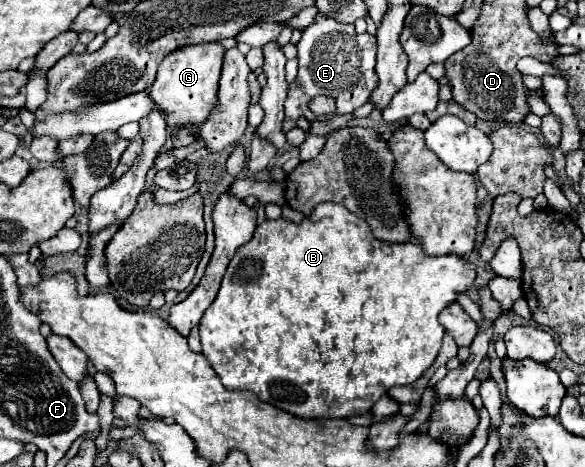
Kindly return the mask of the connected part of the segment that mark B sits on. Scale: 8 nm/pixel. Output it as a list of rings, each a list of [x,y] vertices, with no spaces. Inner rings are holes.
[[[325,202],[320,204],[308,218],[304,218],[302,224],[292,224],[282,218],[262,222],[256,228],[252,240],[236,250],[222,278],[222,286],[216,294],[216,300],[210,304],[210,308],[204,312],[200,320],[202,354],[206,356],[210,366],[214,366],[214,370],[222,378],[222,384],[228,390],[254,392],[262,402],[270,402],[276,408],[288,410],[290,414],[296,414],[300,418],[326,418],[326,416],[348,418],[356,414],[366,414],[392,386],[412,384],[416,378],[420,378],[420,374],[424,374],[424,370],[428,370],[428,366],[432,366],[432,362],[440,352],[444,336],[442,326],[438,324],[438,314],[444,306],[456,300],[458,292],[466,292],[472,286],[474,276],[476,276],[474,266],[456,258],[454,254],[428,256],[420,250],[420,246],[412,242],[404,244],[380,242],[372,236],[370,226],[362,218],[356,218],[340,204]]]

